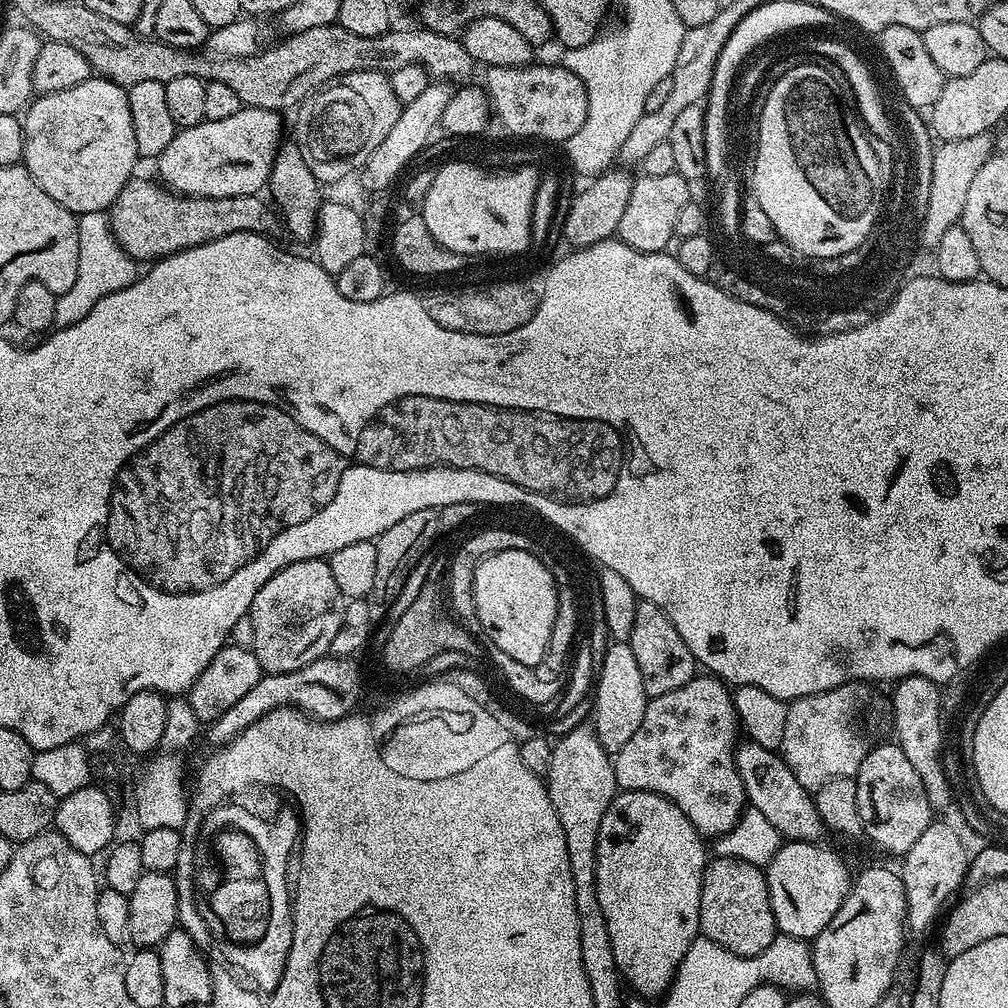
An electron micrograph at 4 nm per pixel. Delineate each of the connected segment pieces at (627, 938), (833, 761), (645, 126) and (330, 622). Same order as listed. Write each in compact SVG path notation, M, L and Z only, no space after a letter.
M621 791L610 802L606 810L606 818L602 818L602 826L598 830L598 850L596 851L596 889L598 890L598 902L602 906L602 914L606 914L606 926L610 930L610 946L614 946L614 962L620 971L621 977L633 988L635 995L640 998L663 997L676 979L676 971L680 963L686 958L686 950L701 935L700 930L700 899L702 898L702 882L704 881L704 869L709 863L710 856L704 853L705 837L693 826L690 818L678 810L673 800L659 796L653 792Z
M853 683L844 684L789 703L780 750L799 784L811 792L836 777L855 777L861 768L868 746L854 726L857 688Z
M730 18L723 22L711 20L700 28L689 28L684 33L682 50L678 50L678 62L672 71L672 85L670 86L670 98L666 98L665 104L653 112L644 112L638 122L634 122L634 130L630 130L630 135L626 137L626 142L622 142L619 155L625 156L628 160L643 162L646 154L658 142L667 140L670 134L670 126L674 126L678 113L686 110L686 106L694 106L701 103L711 90L711 80L714 78L714 70L718 66L718 58L736 29L736 20Z
M327 559L294 562L278 570L278 574L254 594L250 609L254 624L252 651L261 669L268 674L293 672L319 660L331 649L334 634L338 634L338 626L342 626L345 603L338 582L334 582L334 574L330 574Z

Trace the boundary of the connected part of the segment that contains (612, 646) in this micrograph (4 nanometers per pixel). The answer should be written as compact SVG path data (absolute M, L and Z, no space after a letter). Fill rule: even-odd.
M612 642L607 645L604 656L598 663L598 675L594 680L594 696L596 692L596 709L592 712L591 727L596 729L596 737L609 754L615 754L630 742L634 730L642 722L642 714L646 714L649 696L646 686L642 686L642 673L638 670L638 662L634 658L634 650L626 642Z

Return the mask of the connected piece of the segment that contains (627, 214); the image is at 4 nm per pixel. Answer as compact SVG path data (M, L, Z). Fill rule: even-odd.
M677 172L670 174L641 175L630 190L630 202L626 202L626 211L622 213L622 222L618 238L626 246L639 252L663 252L673 243L676 231L674 222L678 222L678 214L682 206L690 199L690 182Z

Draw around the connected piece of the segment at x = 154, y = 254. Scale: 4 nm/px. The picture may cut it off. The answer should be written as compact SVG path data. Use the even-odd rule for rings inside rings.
M139 178L129 180L122 190L122 194L118 194L118 198L112 203L110 209L114 238L120 243L122 250L126 250L126 254L130 254L132 259L137 262L143 262L143 260L155 262L161 260L164 256L193 248L199 244L205 244L211 240L217 240L226 234L234 234L235 232L259 232L272 238L275 237L276 231L281 231L282 224L277 213L270 207L269 201L259 195L211 200L201 196L177 194L165 188L163 184L155 179L152 180L139 180Z

